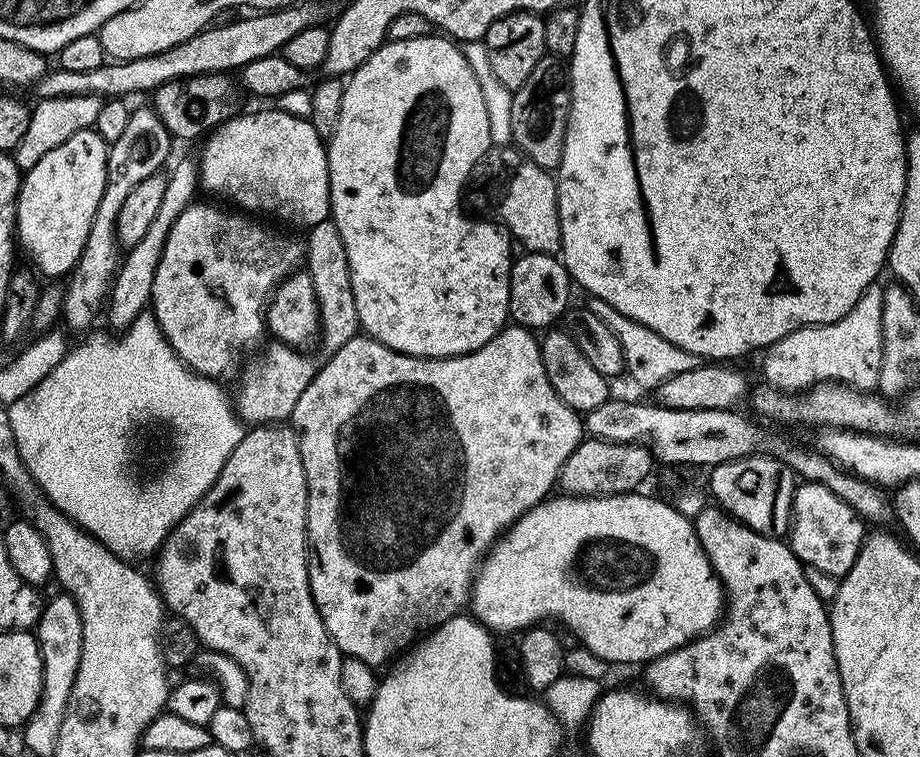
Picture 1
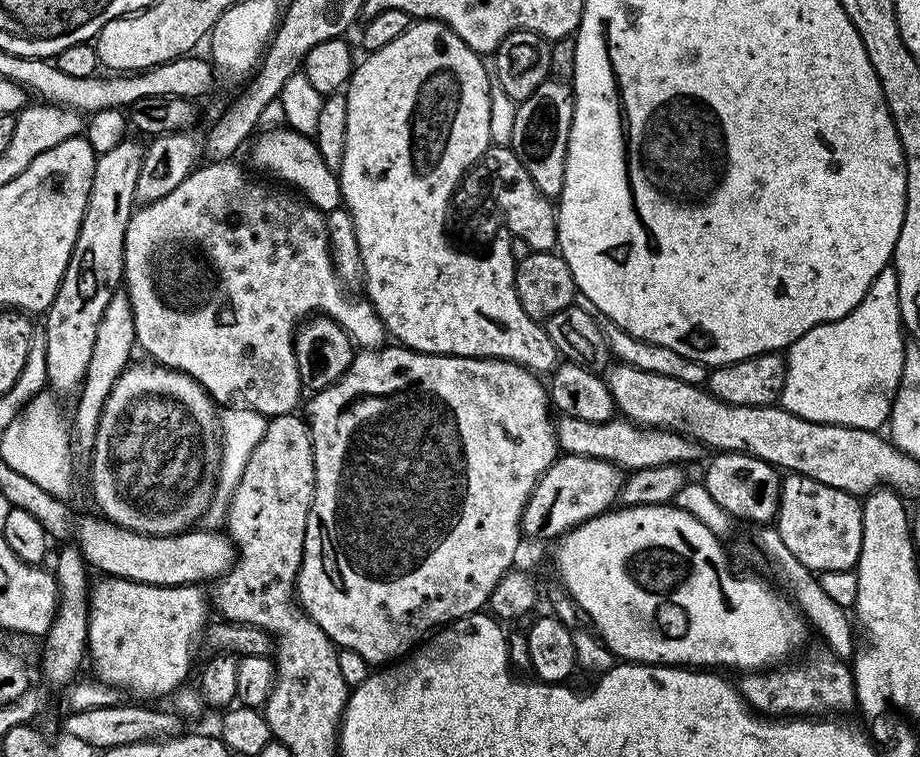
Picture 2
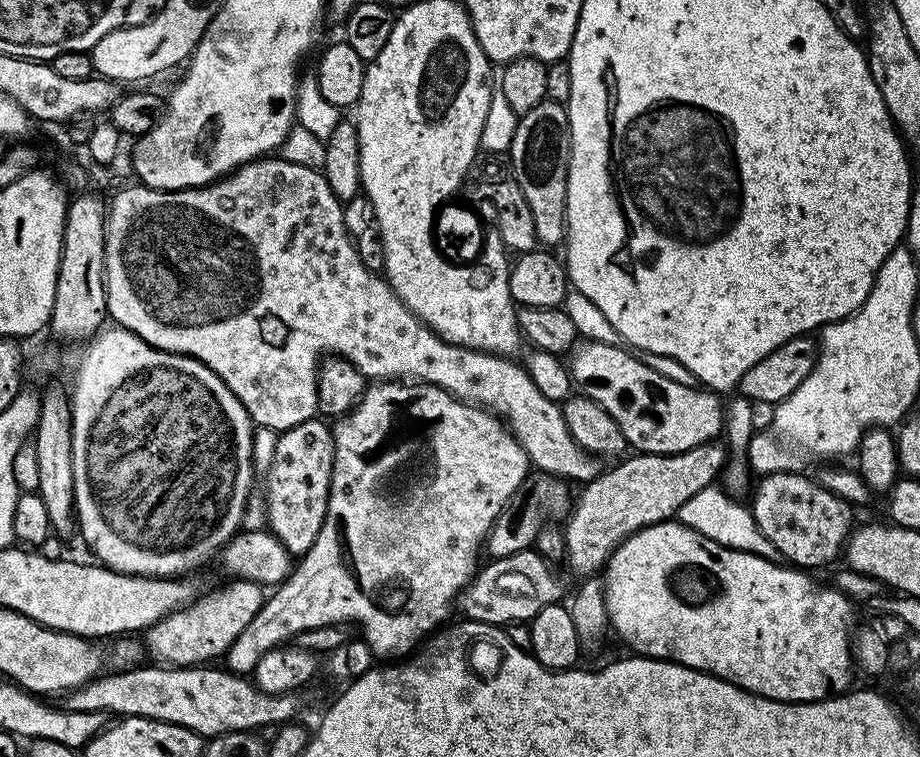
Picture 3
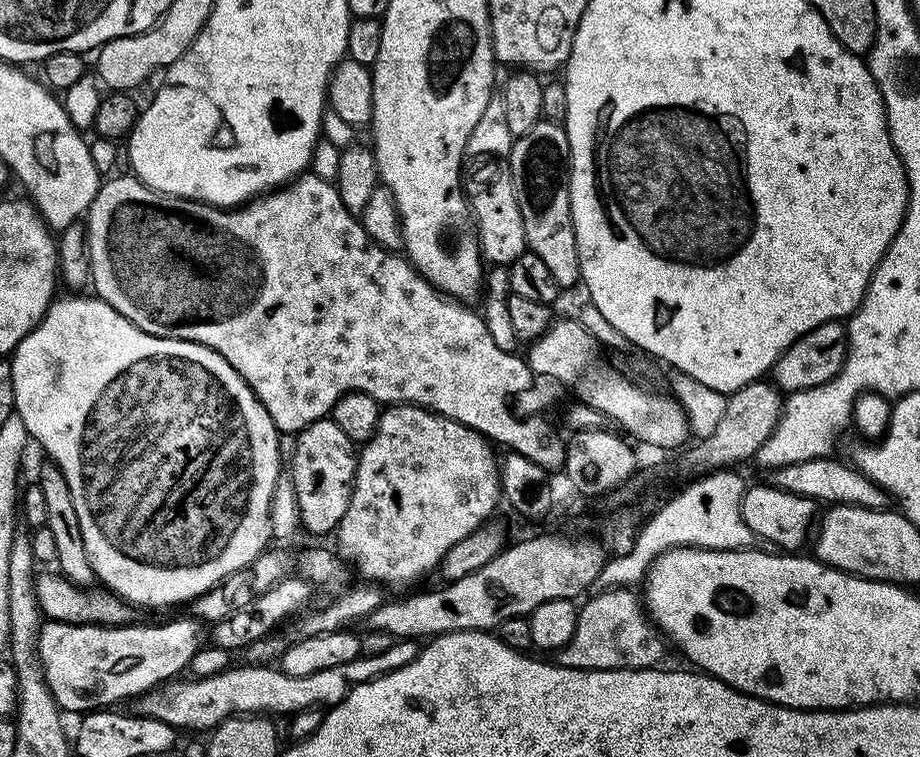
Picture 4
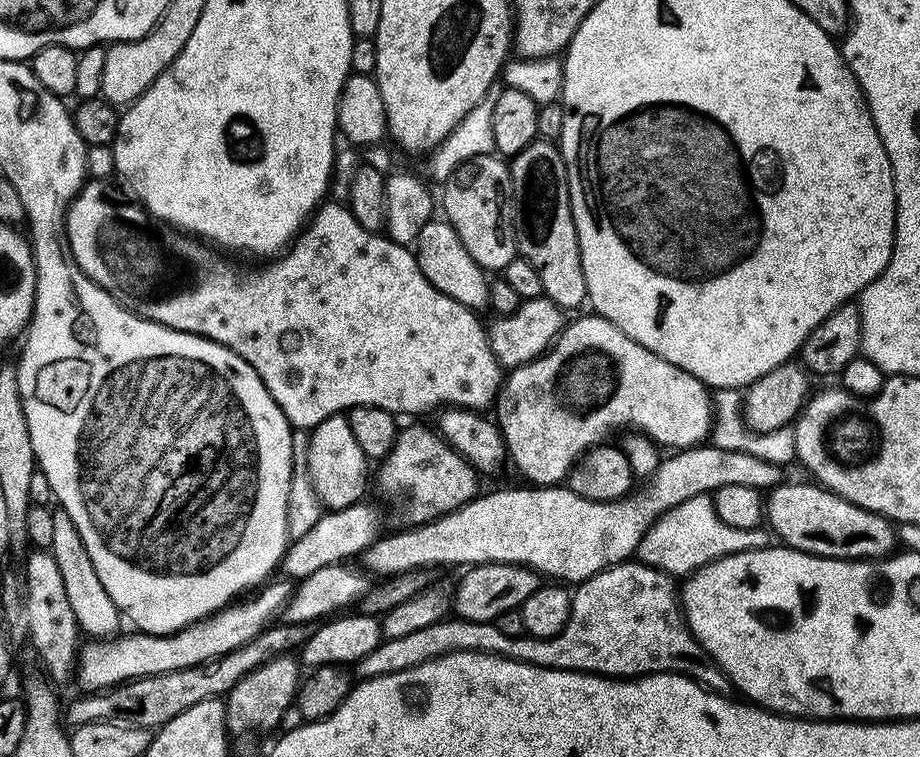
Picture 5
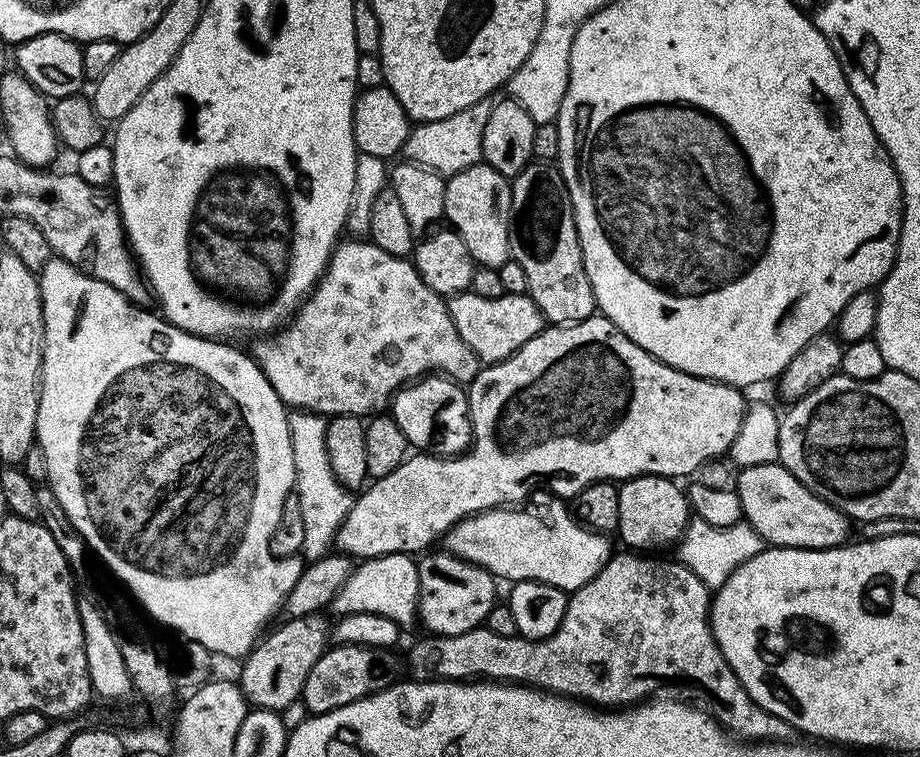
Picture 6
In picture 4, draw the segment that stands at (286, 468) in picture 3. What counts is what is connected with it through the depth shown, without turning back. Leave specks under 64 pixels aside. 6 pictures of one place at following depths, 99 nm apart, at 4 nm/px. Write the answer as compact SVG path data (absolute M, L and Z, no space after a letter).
M331 418L306 426L295 437L296 449L292 452L291 495L296 497L303 531L316 536L335 533L336 526L348 509L352 497L352 483L356 477L357 449L350 438Z

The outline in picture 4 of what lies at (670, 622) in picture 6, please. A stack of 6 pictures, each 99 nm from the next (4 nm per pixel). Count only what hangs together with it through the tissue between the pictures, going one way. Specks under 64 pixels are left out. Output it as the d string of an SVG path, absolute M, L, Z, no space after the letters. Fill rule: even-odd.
M627 587L609 588L606 592L589 595L583 601L585 604L579 605L574 638L558 652L558 662L563 668L655 668L663 661L660 659L664 656L665 637L652 623L641 597L632 592ZM412 638L397 639L390 646L390 650L382 650L382 654L373 656L360 656L354 662L346 662L342 666L329 666L326 670L318 670L318 674L306 674L305 676L291 676L281 672L279 667L254 664L251 666L239 666L240 668L228 668L225 672L216 672L213 676L200 676L197 680L184 680L185 678L173 678L163 684L157 684L143 695L135 697L135 715L149 716L152 720L166 722L177 730L183 728L205 728L211 730L217 728L224 720L231 716L241 714L272 714L268 712L288 712L295 714L307 708L319 708L327 710L335 708L360 684L370 682L387 672L398 670L410 662L420 653L421 645Z

